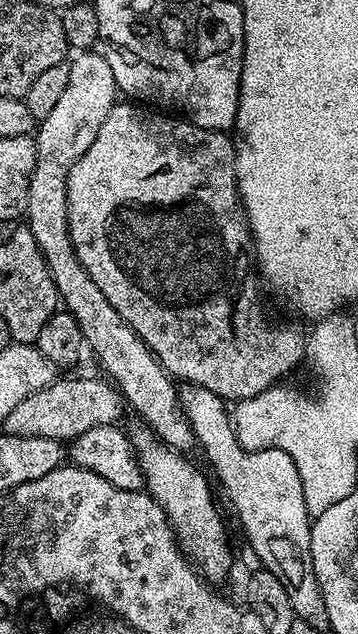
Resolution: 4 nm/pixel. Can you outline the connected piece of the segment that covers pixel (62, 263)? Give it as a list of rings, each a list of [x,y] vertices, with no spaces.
[[[80,52],[71,59],[70,81],[66,83],[66,93],[58,100],[58,105],[50,116],[39,119],[35,131],[36,163],[30,176],[28,189],[28,209],[26,229],[34,236],[38,248],[44,254],[50,276],[56,285],[56,293],[63,309],[73,314],[82,328],[87,349],[93,350],[101,366],[108,372],[107,377],[118,387],[125,403],[140,413],[140,420],[156,437],[171,450],[192,452],[197,449],[195,432],[191,430],[187,416],[180,409],[177,383],[164,369],[152,349],[140,339],[114,312],[114,304],[102,296],[98,284],[90,280],[86,268],[78,260],[70,240],[68,227],[68,201],[66,184],[70,168],[94,144],[98,128],[110,116],[112,107],[118,101],[118,91],[114,72],[103,53]]]

